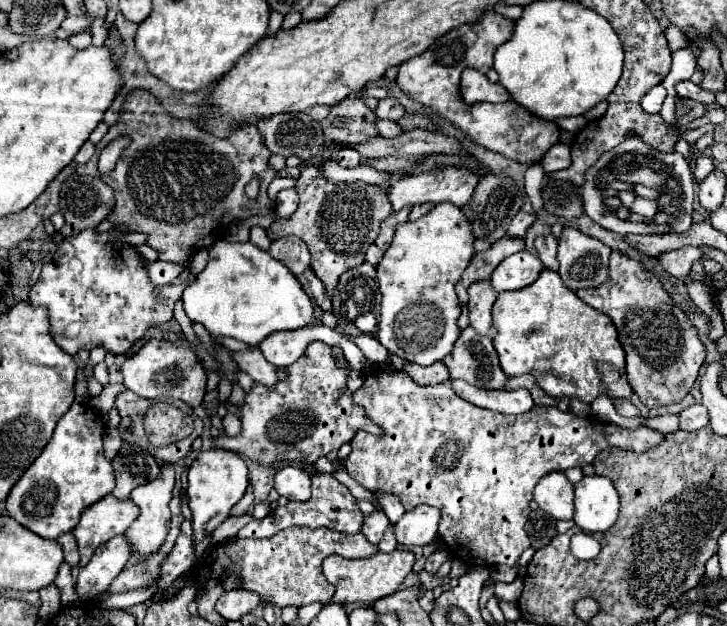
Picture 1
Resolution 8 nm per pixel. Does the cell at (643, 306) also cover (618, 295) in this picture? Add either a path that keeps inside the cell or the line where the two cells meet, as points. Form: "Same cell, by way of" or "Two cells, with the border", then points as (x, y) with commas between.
Same cell, by way of (633, 298)

